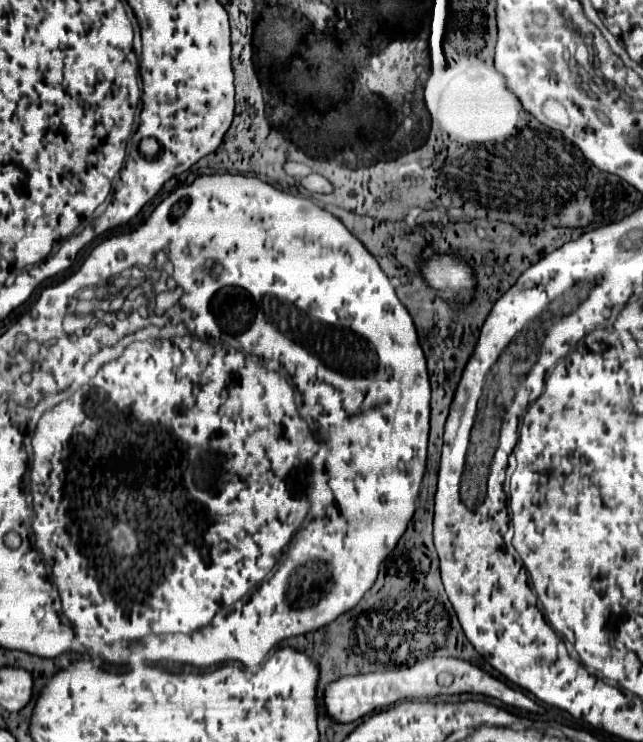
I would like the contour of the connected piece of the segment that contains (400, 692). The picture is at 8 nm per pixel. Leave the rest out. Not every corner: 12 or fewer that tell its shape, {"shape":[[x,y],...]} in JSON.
{"shape":[[426,657],[348,675],[324,689],[326,715],[352,723],[400,699],[486,695],[542,715],[476,665]]}

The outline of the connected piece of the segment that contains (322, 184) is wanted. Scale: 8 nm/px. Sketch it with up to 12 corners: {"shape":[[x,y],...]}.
{"shape":[[318,173],[304,177],[304,189],[314,193],[332,193],[326,177]]}

